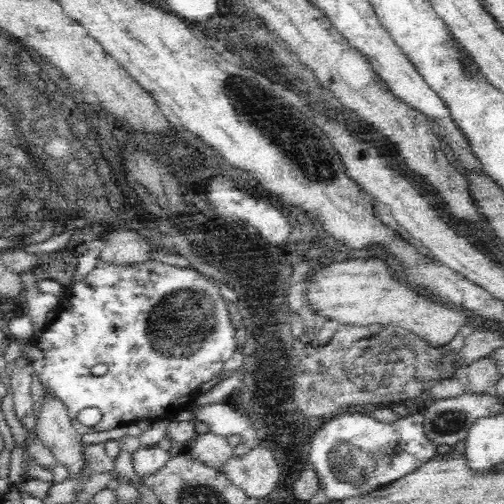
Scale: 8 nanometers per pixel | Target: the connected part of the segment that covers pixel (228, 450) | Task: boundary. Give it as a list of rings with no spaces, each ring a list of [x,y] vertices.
[[[206,432],[206,434],[198,434],[193,439],[189,444],[191,452],[188,453],[191,458],[212,467],[224,462],[226,458],[230,458],[233,448],[226,437]]]

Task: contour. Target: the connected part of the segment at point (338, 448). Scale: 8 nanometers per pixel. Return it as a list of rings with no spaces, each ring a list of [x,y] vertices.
[[[339,412],[336,420],[328,422],[310,442],[308,460],[312,462],[328,498],[346,498],[346,494],[366,494],[382,482],[392,482],[416,470],[436,456],[436,445],[426,439],[422,414],[396,415],[394,422],[377,422],[370,415]]]

